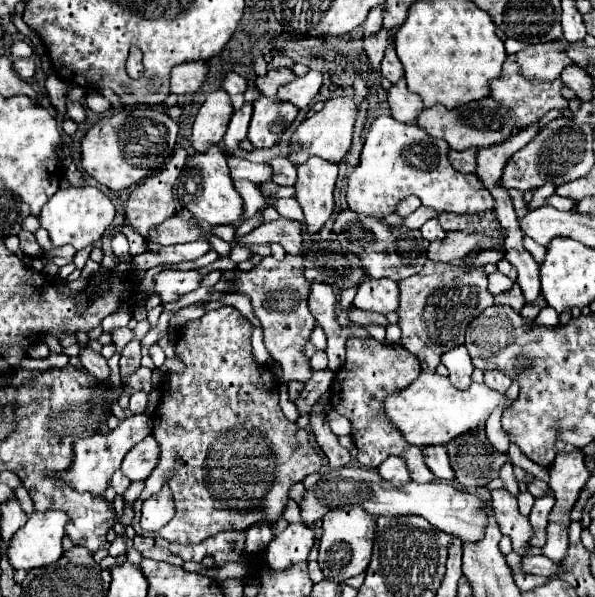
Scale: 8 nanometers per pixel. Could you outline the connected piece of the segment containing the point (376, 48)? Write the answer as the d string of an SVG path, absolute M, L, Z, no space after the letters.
M382 29L380 33L364 39L366 57L368 57L368 61L370 61L370 65L372 65L374 69L380 67L380 61L382 61L382 55L384 55L384 49L386 49L386 43L388 43L388 37L390 37L390 35L392 35L390 31Z

